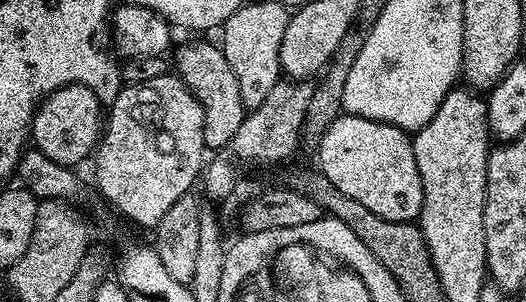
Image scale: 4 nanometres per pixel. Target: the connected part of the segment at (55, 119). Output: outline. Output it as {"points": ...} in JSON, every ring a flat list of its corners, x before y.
{"points":[[76,84,56,90,51,96,50,102,53,103,46,108,45,114,43,110,33,116,32,145,57,165,76,167,76,162,81,162,88,154,90,157,94,153,95,147,102,137,103,106,101,110,100,100,102,101,98,91]]}

